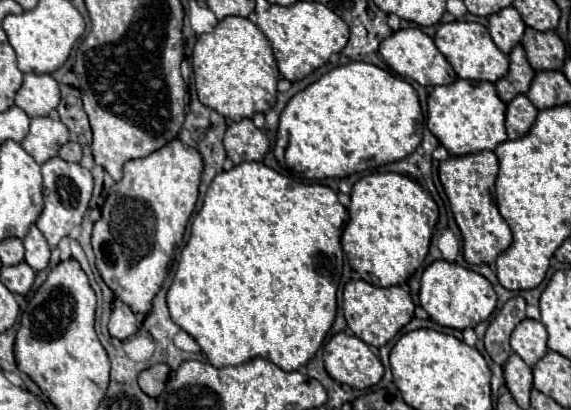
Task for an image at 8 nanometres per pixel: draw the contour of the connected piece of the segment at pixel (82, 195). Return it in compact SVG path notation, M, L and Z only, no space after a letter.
M52 158L44 166L41 166L41 173L44 176L44 210L36 222L38 230L44 234L48 244L54 248L58 242L70 234L70 230L78 224L82 224L84 214L88 210L90 198L92 198L92 174L82 168L80 164L64 162L62 158Z

